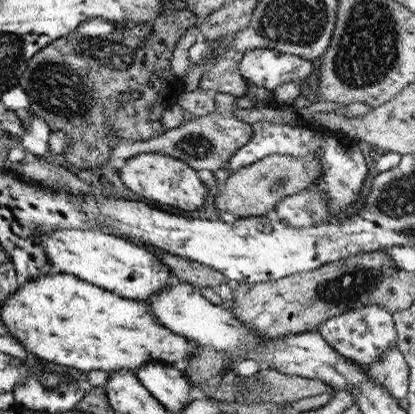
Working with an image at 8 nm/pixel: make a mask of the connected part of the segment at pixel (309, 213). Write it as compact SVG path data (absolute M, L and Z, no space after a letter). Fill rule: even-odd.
M312 183L307 189L281 200L272 215L291 228L303 228L321 224L328 218L328 210L327 195Z

